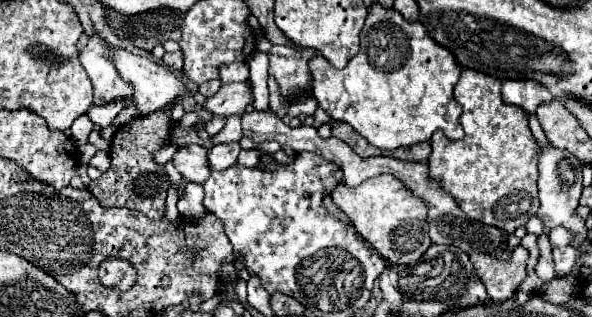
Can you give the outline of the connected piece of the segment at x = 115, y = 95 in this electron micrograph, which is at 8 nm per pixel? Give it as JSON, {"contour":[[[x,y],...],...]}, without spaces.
{"contour":[[[94,32],[78,56],[94,86],[94,106],[104,106],[116,100],[132,98],[134,94],[132,84],[118,76],[118,70],[110,60],[110,48],[112,46],[108,46],[108,42],[104,44],[104,38],[100,38],[100,34]]]}

